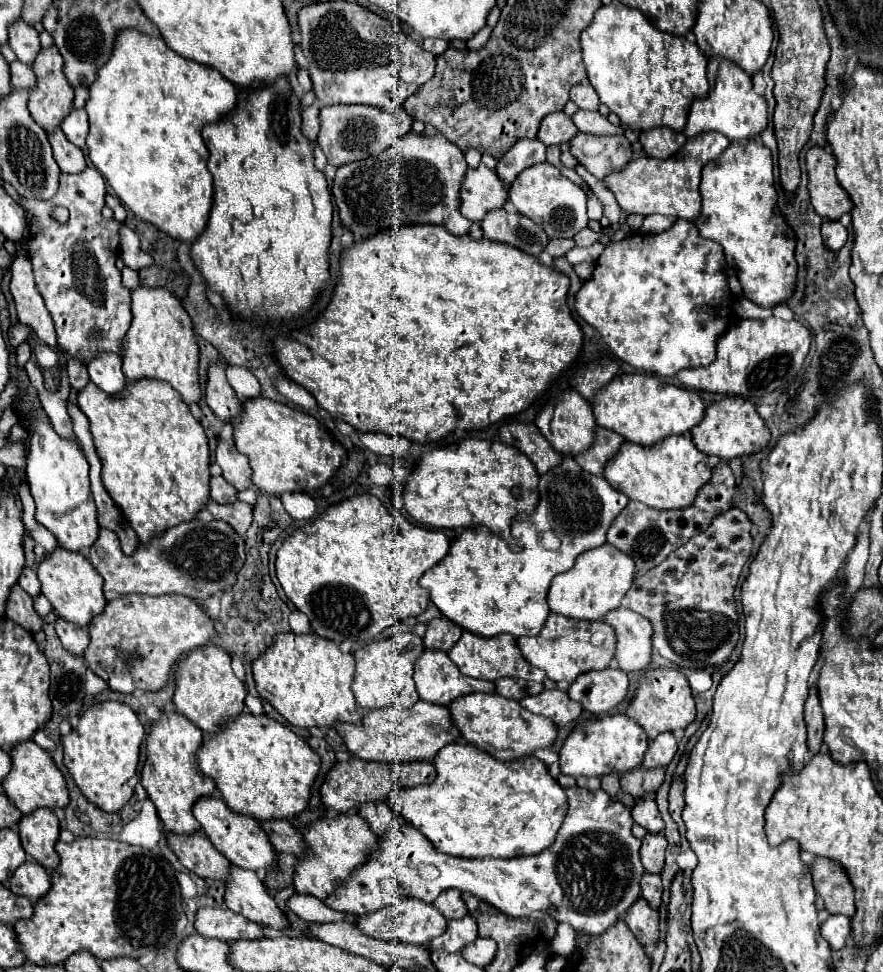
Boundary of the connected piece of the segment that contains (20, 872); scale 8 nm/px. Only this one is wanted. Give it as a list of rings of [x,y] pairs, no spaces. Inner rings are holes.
[[[27,859],[27,863],[23,863],[15,871],[15,877],[11,877],[9,889],[15,895],[27,897],[31,903],[37,903],[51,889],[51,875],[45,867],[41,867],[33,859]]]

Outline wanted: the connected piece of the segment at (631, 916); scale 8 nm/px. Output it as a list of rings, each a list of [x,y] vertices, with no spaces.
[[[643,897],[631,907],[631,911],[627,911],[625,923],[641,945],[655,945],[659,941],[659,913],[651,909]]]

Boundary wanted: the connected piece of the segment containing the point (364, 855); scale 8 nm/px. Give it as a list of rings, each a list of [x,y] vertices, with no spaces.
[[[339,815],[337,819],[321,819],[301,831],[309,853],[301,859],[295,873],[295,889],[303,895],[327,899],[337,885],[351,879],[353,871],[369,861],[369,857],[381,847],[381,837],[375,835],[369,823],[359,815]]]

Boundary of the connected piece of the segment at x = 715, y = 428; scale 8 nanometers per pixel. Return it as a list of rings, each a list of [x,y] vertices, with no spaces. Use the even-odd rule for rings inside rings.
[[[723,397],[721,401],[715,401],[709,409],[707,415],[703,417],[703,423],[691,431],[693,443],[699,451],[705,455],[717,455],[723,459],[735,459],[751,453],[759,453],[769,445],[771,431],[765,425],[765,421],[759,417],[755,405],[749,399],[743,397]]]

